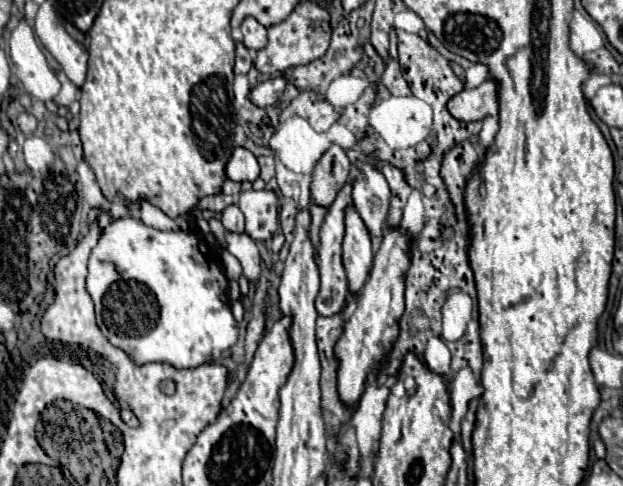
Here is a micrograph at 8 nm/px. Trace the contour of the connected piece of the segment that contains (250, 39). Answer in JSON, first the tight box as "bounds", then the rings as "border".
{"bounds":[241,18,267,50],"border":[[[245,18],[241,24],[243,44],[249,50],[261,50],[267,44],[267,28],[261,26],[255,18]]]}

